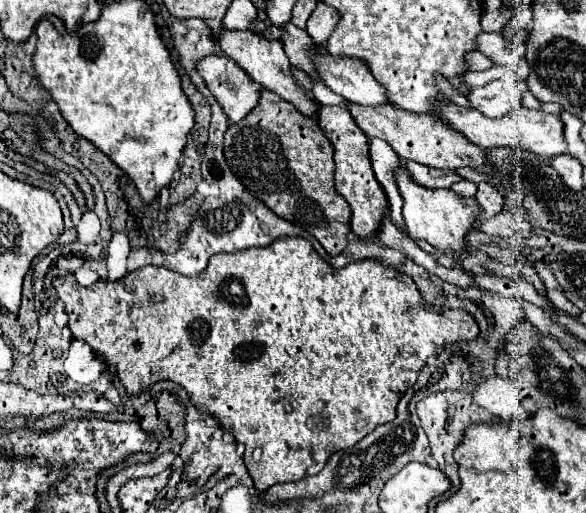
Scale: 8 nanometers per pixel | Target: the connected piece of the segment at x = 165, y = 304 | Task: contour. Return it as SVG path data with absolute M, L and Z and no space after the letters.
M300 237L278 239L270 247L252 247L234 255L218 253L210 259L208 269L198 277L184 277L164 267L144 267L124 275L118 281L96 281L90 287L82 287L76 283L74 275L66 275L64 279L54 279L54 289L56 297L64 301L72 339L82 339L84 343L88 343L92 347L92 353L104 359L106 369L114 367L114 373L120 377L120 383L126 387L128 395L136 397L158 381L174 381L186 389L190 401L194 401L194 407L214 417L222 429L234 435L236 443L244 443L244 463L258 491L266 491L276 483L300 481L306 475L320 473L332 453L356 445L379 425L394 421L400 397L416 382L426 361L438 355L438 349L444 349L452 343L478 339L478 325L466 311L426 305L410 277L400 275L392 267L382 267L378 261L370 259L350 263L344 269L334 269L324 259L320 259L320 255L308 241Z

